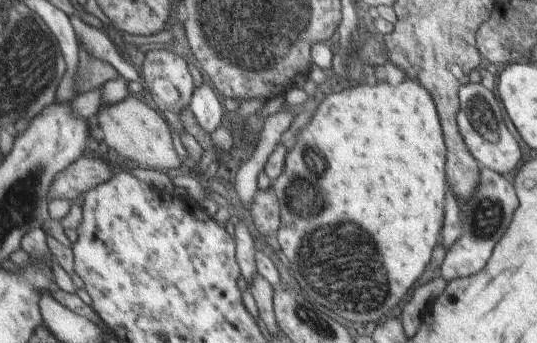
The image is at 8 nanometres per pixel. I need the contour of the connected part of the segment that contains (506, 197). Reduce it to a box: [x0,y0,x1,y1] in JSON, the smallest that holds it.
[440,167,518,283]

